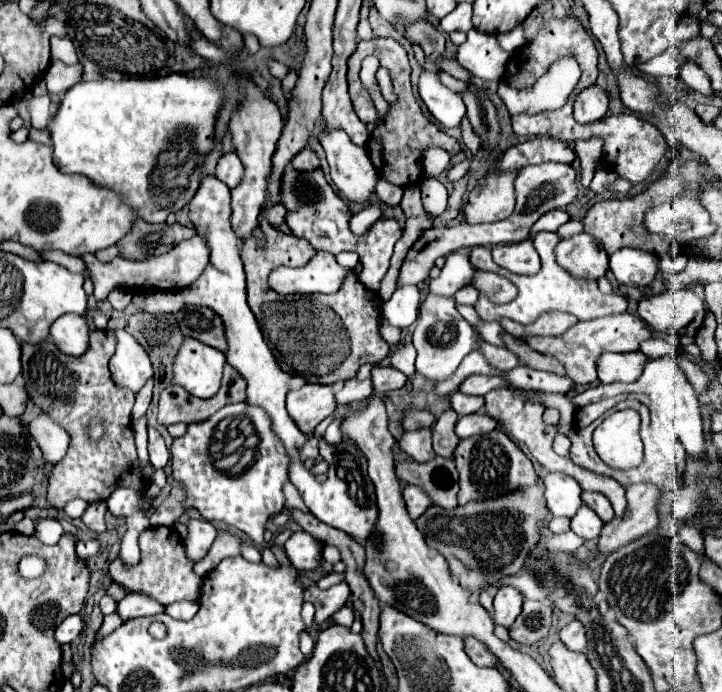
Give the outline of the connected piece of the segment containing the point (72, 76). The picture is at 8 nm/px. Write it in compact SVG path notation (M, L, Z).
M52 60L48 70L44 72L44 80L48 84L50 94L66 92L70 86L80 82L80 76L82 76L82 66L80 64L68 66L68 64L62 64L58 60Z

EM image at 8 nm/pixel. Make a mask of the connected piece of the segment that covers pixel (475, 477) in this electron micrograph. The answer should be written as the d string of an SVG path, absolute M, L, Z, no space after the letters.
M492 430L490 434L480 434L480 436L460 440L454 452L454 462L456 462L458 476L460 476L458 480L460 482L460 492L458 492L460 506L468 502L500 498L524 486L534 486L538 482L532 462L522 454L522 450L502 430Z

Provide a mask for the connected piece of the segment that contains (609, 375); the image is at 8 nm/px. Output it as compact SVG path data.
M604 352L598 362L598 380L602 384L612 382L634 382L646 364L646 356L642 352L628 352L628 354L610 354Z

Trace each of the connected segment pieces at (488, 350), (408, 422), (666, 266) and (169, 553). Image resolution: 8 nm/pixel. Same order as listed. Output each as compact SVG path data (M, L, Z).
M482 342L480 346L482 346L482 352L484 352L484 356L488 358L488 362L494 364L496 368L500 368L500 370L512 370L512 368L516 368L516 366L524 366L524 362L520 362L520 360L516 358L516 354L512 354L508 348L490 346L490 344L486 344L486 342Z
M414 406L404 410L404 418L402 418L404 430L416 430L422 426L432 426L432 424L434 424L434 416L428 410L418 410Z
M676 252L674 256L670 256L670 254L664 254L664 256L658 256L658 268L662 270L662 272L672 272L672 274L676 274L676 272L680 272L680 270L684 270L684 266L686 266L686 256L682 254L682 252Z
M152 526L144 530L138 538L140 544L140 562L136 566L126 566L120 558L110 564L110 576L116 584L124 586L128 592L146 594L158 600L162 606L168 606L178 600L198 600L202 576L198 576L192 568L194 562L188 560L184 542L176 528L170 526Z

